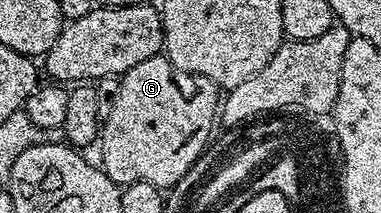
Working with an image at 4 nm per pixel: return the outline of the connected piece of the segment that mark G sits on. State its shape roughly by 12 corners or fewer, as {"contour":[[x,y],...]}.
{"contour":[[166,56],[122,74],[101,125],[113,183],[175,186],[220,90]]}

